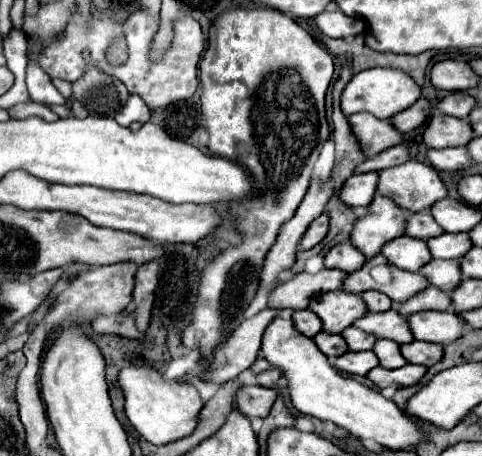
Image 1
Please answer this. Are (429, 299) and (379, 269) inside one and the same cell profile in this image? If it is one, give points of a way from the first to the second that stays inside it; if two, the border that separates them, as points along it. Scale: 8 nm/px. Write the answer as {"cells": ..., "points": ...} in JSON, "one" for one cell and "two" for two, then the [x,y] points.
{"cells":"two","points":[[396,304],[412,299],[412,296],[423,292],[431,285]]}

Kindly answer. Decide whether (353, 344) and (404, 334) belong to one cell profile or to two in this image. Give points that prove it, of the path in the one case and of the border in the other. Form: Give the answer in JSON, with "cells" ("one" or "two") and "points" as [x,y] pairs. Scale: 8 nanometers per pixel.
{"cells":"two","points":[[354,325],[356,326],[356,328],[359,328],[360,330],[367,332],[368,334],[373,334],[374,336],[376,336],[376,338],[379,339]]}

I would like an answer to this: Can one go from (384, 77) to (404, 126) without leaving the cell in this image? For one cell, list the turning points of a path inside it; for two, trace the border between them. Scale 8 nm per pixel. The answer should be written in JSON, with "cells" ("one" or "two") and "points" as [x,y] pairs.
{"cells":"two","points":[[391,120],[396,114],[407,110],[412,104],[415,104],[416,100],[419,100],[422,95]]}

